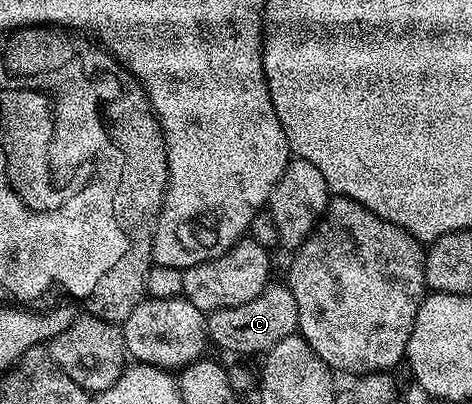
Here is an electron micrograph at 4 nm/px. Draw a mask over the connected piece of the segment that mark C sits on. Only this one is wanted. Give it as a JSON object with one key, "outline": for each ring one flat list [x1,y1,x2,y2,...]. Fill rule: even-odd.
{"outline":[[268,284,254,300,238,304,238,308,222,308,207,315,208,337,211,345,221,346,232,354,257,354,263,356,282,340,298,330,298,300,286,284]]}

